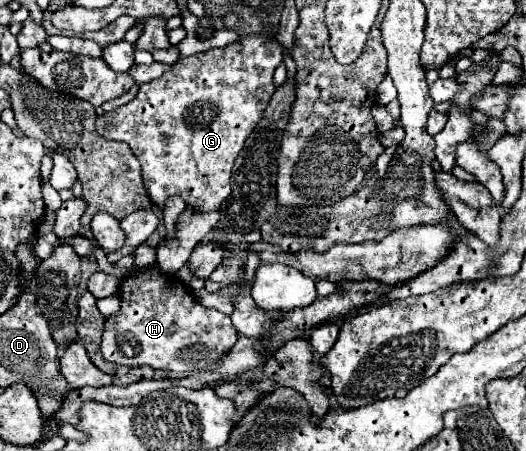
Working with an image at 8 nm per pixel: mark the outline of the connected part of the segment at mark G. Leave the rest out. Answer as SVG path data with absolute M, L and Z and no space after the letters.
M245 35L239 43L231 43L231 45L225 45L225 47L219 47L219 49L209 49L205 53L195 53L191 57L185 57L185 59L179 59L171 71L167 71L161 79L155 79L155 81L149 81L149 83L143 83L139 87L139 93L133 101L129 101L127 105L121 105L109 113L103 113L97 117L97 133L105 139L111 139L111 141L123 141L131 147L133 155L139 159L141 163L141 177L143 177L143 185L151 197L151 201L159 207L159 209L165 209L165 203L169 197L181 197L185 201L185 205L193 211L217 211L221 207L221 203L231 195L231 169L233 169L233 163L245 143L245 139L249 137L249 133L253 131L253 127L259 123L273 91L275 91L275 85L273 85L273 71L281 65L283 61L283 49L277 41L271 41L267 37L261 37L261 35Z

